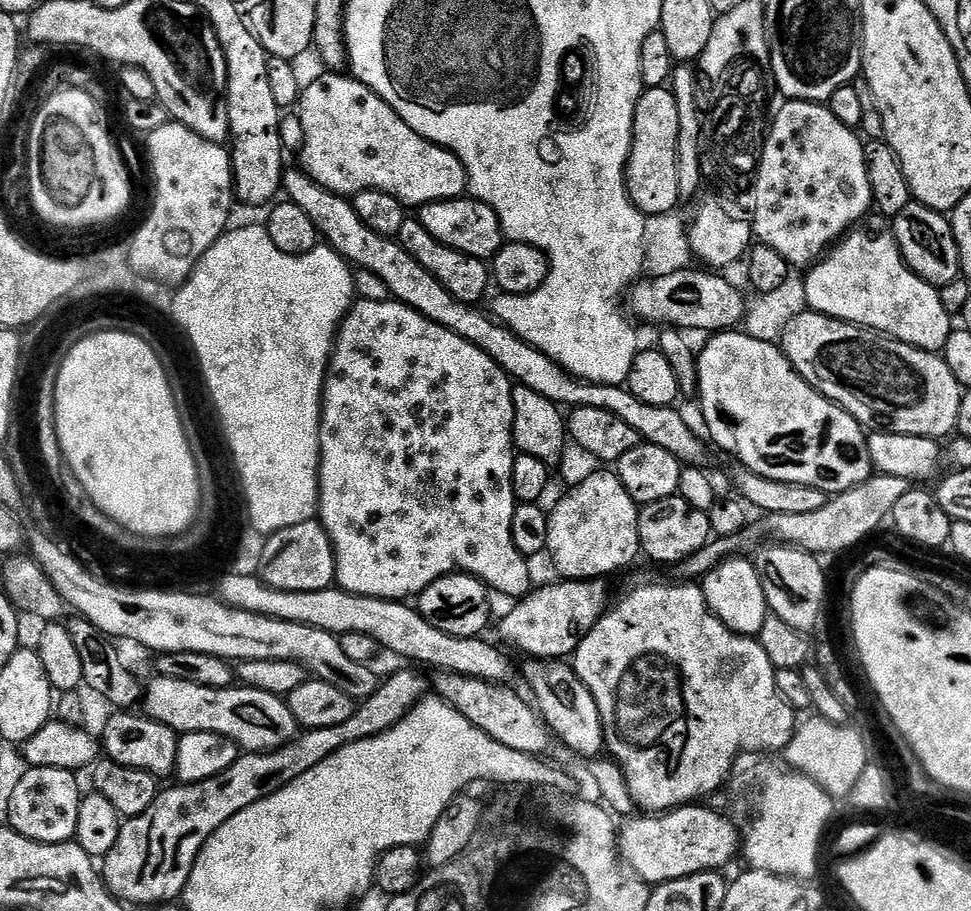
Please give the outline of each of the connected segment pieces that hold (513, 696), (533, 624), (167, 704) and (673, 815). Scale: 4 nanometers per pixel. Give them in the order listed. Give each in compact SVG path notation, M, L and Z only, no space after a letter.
M444 674L439 679L434 684L435 691L494 742L502 742L502 746L510 746L510 750L522 750L522 754L538 757L543 757L544 751L554 744L554 737L539 711L529 701L528 705L512 686L492 684L473 676Z
M601 579L560 580L557 584L533 589L501 620L498 628L501 638L509 649L516 648L536 658L562 660L571 657L583 633L588 632L603 615L602 604L606 600L603 584Z
M153 675L152 681L147 681L146 691L142 696L142 708L152 719L170 726L177 734L186 732L213 732L215 736L224 736L236 743L237 749L244 752L273 752L276 748L283 748L296 739L298 725L292 711L281 697L266 694L257 688L233 686L230 688L207 688L194 686L194 682L178 682L178 678L166 678Z
M681 806L659 814L636 814L640 816L622 824L618 832L618 856L635 879L643 880L649 886L665 884L699 872L723 869L723 864L730 863L735 852L737 855L738 840L732 837L731 822L708 808L696 807L700 806Z

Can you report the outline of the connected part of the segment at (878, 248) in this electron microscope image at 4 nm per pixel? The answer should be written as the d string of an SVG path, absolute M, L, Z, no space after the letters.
M849 231L827 253L828 260L821 259L807 269L808 277L804 280L804 296L808 299L807 307L824 316L831 316L833 320L859 324L862 328L891 336L893 340L900 340L915 348L939 353L954 329L953 317L946 310L946 306L942 306L940 288L937 285L928 284L918 274L911 272L908 263L902 258L895 236L891 234L871 236L868 232L856 231Z

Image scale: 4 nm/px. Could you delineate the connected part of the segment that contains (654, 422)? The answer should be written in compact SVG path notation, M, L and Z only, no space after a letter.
M303 170L285 171L282 177L282 192L291 203L297 204L310 216L317 232L326 241L327 247L335 250L348 261L349 265L361 268L372 276L377 276L388 287L387 295L393 300L400 301L407 308L414 309L430 322L458 334L458 338L466 338L478 350L486 353L496 365L511 376L521 388L529 388L542 398L554 401L558 406L571 410L594 406L598 410L610 410L610 414L622 418L640 436L641 441L662 446L662 450L670 450L670 454L680 457L681 461L692 462L696 456L696 436L688 429L684 416L675 412L675 407L650 406L628 391L627 387L618 384L590 384L587 380L580 380L572 376L565 368L558 366L546 354L542 354L534 346L530 346L522 338L518 338L505 328L499 320L493 318L487 311L479 312L479 307L463 304L454 298L418 263L395 239L380 236L362 218L358 218L356 205L351 199L338 196L335 192L328 192L321 184L314 182Z

